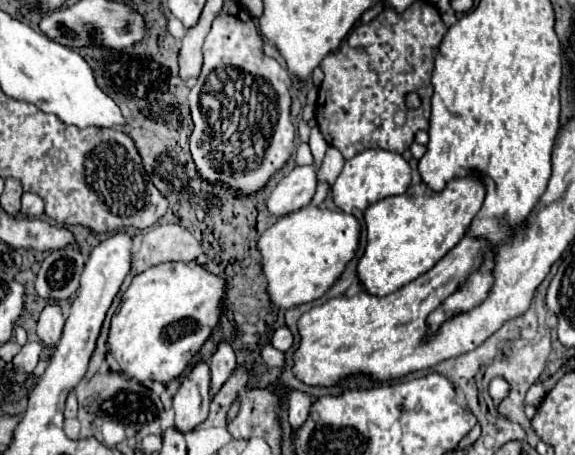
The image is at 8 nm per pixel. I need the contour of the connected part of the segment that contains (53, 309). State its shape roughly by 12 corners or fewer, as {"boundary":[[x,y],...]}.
{"boundary":[[48,304],[38,320],[38,338],[56,348],[64,316]]}

